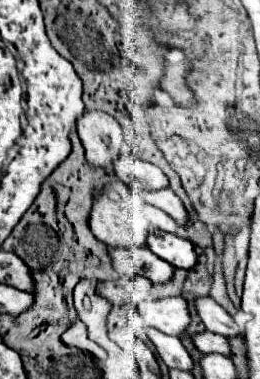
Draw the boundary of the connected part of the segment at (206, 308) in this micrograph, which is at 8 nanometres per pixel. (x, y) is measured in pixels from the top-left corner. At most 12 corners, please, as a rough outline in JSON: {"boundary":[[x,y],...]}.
{"boundary":[[199,298],[207,330],[225,338],[243,336],[233,316],[213,298]]}

